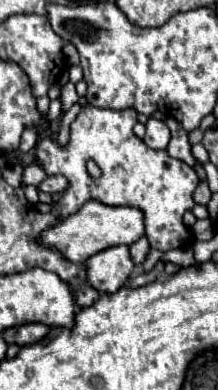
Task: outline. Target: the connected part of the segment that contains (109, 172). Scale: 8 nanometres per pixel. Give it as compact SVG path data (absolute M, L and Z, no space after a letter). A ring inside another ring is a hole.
M85 104L81 112L77 114L75 122L71 124L71 140L67 146L59 146L53 136L43 138L37 144L37 160L43 166L47 174L63 174L69 180L69 188L65 190L63 198L55 204L55 210L59 216L69 216L75 214L87 200L99 200L101 204L125 204L125 206L135 206L143 210L145 214L145 226L147 226L147 238L151 242L151 248L157 248L161 252L173 250L181 246L181 236L187 232L187 226L183 224L183 214L195 206L193 202L193 190L199 184L197 174L193 172L191 166L187 166L181 160L169 158L165 150L153 150L145 146L141 138L133 134L133 126L137 124L137 112L135 110L103 110L93 104ZM91 156L101 156L101 178L93 180L87 174L87 160Z

